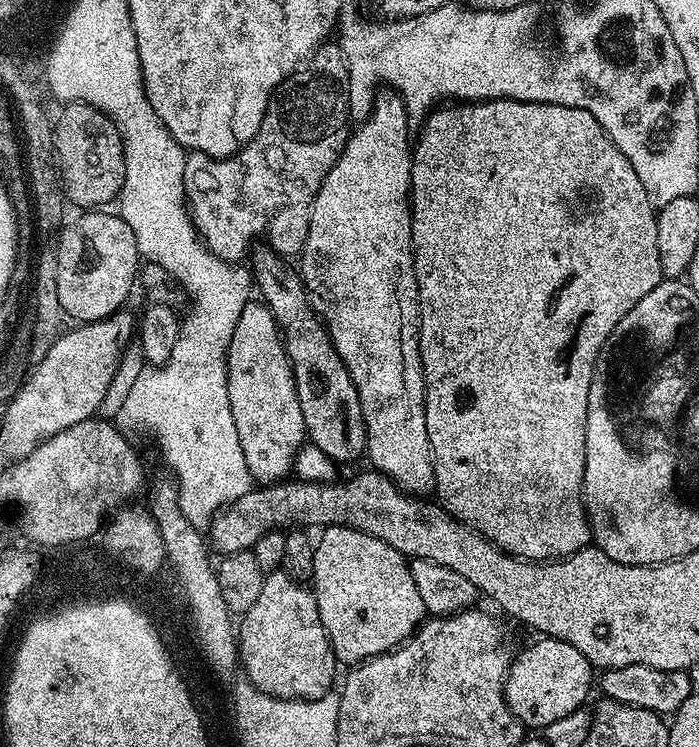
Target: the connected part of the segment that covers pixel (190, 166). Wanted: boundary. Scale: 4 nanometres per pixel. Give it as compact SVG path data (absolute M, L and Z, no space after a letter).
M325 42L312 53L310 57L310 65L312 64L312 72L304 72L305 70L297 70L292 73L291 77L284 81L282 87L273 96L271 102L268 103L268 109L264 112L262 118L262 126L258 130L258 134L254 134L254 138L246 147L235 152L233 156L225 156L217 158L215 156L207 156L201 152L188 152L184 158L184 199L188 205L188 215L192 217L192 225L196 227L196 234L204 241L204 244L210 249L215 256L221 256L223 260L240 262L249 255L250 249L253 247L254 241L265 232L267 243L272 245L274 251L280 253L285 258L295 257L297 254L303 253L304 243L308 241L308 223L310 222L310 210L314 198L318 194L318 190L322 186L322 182L326 178L326 174L334 166L334 162L340 157L340 152L344 149L344 143L348 141L350 135L350 113L348 103L350 102L350 82L348 81L348 64L344 61L344 49L336 42Z

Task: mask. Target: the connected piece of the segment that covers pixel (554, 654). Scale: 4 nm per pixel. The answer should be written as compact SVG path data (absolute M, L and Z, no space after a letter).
M540 638L537 641L515 653L504 680L504 701L528 730L542 730L550 726L550 722L566 718L566 714L581 711L588 691L594 688L594 669L582 650L561 640Z

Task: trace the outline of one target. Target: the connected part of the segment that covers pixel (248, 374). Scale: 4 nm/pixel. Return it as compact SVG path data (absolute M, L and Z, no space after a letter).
M263 302L248 303L238 318L238 326L234 326L234 338L230 338L228 347L228 389L234 426L238 426L238 442L242 442L242 454L246 454L246 466L253 481L267 486L289 479L296 467L298 450L306 442L304 419L296 393L292 363L288 361L280 326L267 304Z

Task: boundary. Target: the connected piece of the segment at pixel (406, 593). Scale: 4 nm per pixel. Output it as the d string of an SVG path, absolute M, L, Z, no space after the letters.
M333 524L319 533L315 541L314 570L310 587L316 593L318 614L328 635L332 653L341 665L355 666L371 656L391 652L415 633L425 619L426 613L418 586L414 586L414 574L409 557L404 556L394 546L386 546L370 534L362 534L353 528L343 528Z

